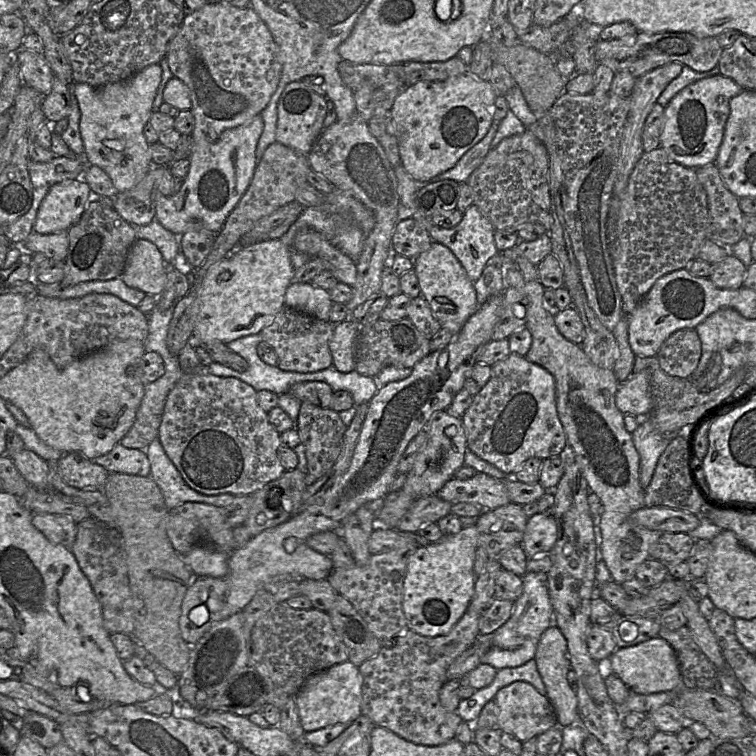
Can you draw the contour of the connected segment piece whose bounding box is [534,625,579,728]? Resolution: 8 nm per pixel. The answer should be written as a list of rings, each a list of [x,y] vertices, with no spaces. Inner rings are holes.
[[[553,625],[542,633],[536,649],[534,660],[545,685],[546,696],[550,700],[555,710],[557,726],[563,728],[579,723],[577,695],[567,681],[567,674],[571,669],[567,641],[557,626]]]

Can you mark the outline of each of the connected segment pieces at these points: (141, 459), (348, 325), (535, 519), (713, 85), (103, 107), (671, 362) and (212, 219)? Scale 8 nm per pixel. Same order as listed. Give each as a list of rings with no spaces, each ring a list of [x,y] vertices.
[[[119,442],[103,456],[89,459],[104,467],[109,473],[150,476],[150,463],[142,449],[127,448]]]
[[[347,319],[334,325],[329,347],[332,365],[340,372],[355,370],[356,343],[360,325],[353,319]]]
[[[536,513],[528,519],[522,540],[528,558],[549,554],[557,540],[554,516]]]
[[[721,74],[700,79],[680,90],[664,107],[660,147],[676,163],[696,169],[714,163],[730,113],[730,99],[743,89]]]
[[[159,63],[151,64],[131,78],[101,87],[75,83],[73,93],[81,112],[80,135],[84,145],[84,161],[102,169],[119,193],[136,186],[151,169],[150,144],[143,129],[153,112],[153,102],[162,78]]]
[[[695,329],[672,333],[660,346],[655,357],[669,376],[689,379],[701,355],[701,342]]]
[[[259,114],[240,126],[223,131],[219,138],[213,142],[192,143],[192,151],[189,157],[190,167],[180,191],[166,197],[157,188],[155,199],[156,220],[176,236],[181,236],[189,230],[192,224],[197,223],[202,223],[206,229],[218,233],[252,180],[256,168],[256,147],[263,128],[264,122]]]

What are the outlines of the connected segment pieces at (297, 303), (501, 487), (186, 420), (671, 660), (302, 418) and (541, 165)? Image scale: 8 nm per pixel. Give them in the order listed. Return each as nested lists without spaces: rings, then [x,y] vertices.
[[[292,282],[285,294],[285,306],[323,321],[329,321],[332,303],[329,291],[312,283]]]
[[[479,472],[467,480],[450,479],[435,495],[452,504],[476,504],[483,510],[511,503],[503,479]]]
[[[189,339],[178,354],[183,374],[167,395],[158,439],[184,481],[195,491],[203,495],[251,495],[285,471],[277,454],[281,444],[280,433],[258,404],[257,391],[235,377],[220,377],[206,372],[206,366],[201,365],[196,355],[195,345],[197,343]]]
[[[652,638],[627,648],[617,648],[608,658],[609,668],[631,692],[653,694],[677,692],[681,686],[681,673],[674,649],[662,638]]]
[[[303,401],[300,404],[295,427],[299,432],[301,443],[305,447],[306,472],[319,479],[328,473],[336,463],[343,449],[344,434],[348,426],[341,420],[339,412]]]
[[[526,129],[521,134],[504,138],[496,147],[491,148],[482,164],[472,172],[467,183],[473,191],[473,204],[499,231],[516,232],[530,222],[541,223],[546,232],[551,229],[551,195],[549,186],[549,158],[545,144],[535,134]]]

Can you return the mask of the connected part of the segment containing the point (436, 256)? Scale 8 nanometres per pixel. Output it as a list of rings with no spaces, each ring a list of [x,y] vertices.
[[[433,241],[431,246],[414,259],[414,268],[421,296],[427,301],[433,316],[442,327],[459,333],[464,323],[473,315],[480,306],[477,294],[464,267],[445,245]]]

